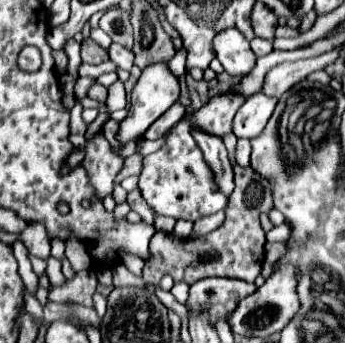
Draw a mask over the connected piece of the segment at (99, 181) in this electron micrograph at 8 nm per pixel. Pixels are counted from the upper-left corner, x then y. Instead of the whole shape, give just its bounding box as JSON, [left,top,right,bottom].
[84,129,124,197]

